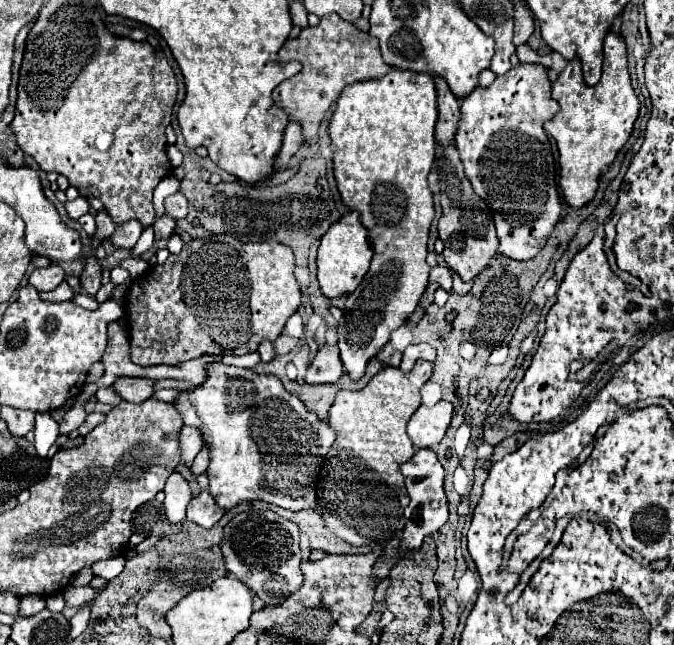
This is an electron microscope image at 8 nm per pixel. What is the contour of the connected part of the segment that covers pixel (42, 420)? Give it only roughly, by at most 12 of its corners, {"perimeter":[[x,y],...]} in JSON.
{"perimeter":[[36,414],[36,456],[46,458],[58,438],[58,424],[50,414]]}

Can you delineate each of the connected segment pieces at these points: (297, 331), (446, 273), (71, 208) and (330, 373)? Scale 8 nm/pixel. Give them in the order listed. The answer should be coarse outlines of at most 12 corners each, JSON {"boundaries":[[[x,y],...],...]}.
{"boundaries":[[[294,314],[286,326],[284,334],[290,338],[302,336],[302,318]],[[446,266],[430,270],[430,282],[438,282],[444,290],[452,290],[450,270]],[[86,198],[66,202],[70,218],[78,220],[90,210]],[[338,346],[318,348],[304,380],[338,382],[344,366]]]}

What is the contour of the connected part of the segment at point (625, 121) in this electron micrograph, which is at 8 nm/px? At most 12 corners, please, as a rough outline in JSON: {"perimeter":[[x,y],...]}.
{"perimeter":[[604,40],[596,86],[570,60],[552,86],[546,132],[570,206],[592,200],[640,102],[626,44]]}

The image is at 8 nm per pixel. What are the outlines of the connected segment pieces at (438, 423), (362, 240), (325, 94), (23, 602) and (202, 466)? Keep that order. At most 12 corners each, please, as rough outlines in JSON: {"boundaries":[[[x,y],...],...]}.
{"boundaries":[[[422,404],[408,422],[416,448],[440,444],[454,406]],[[358,212],[340,218],[318,246],[326,298],[362,282],[372,246]],[[320,18],[278,52],[302,70],[272,98],[304,144],[348,84],[398,70],[376,38]],[[43,596],[20,598],[22,616],[37,614],[46,608]],[[206,448],[196,456],[192,474],[200,476],[208,468]]]}

